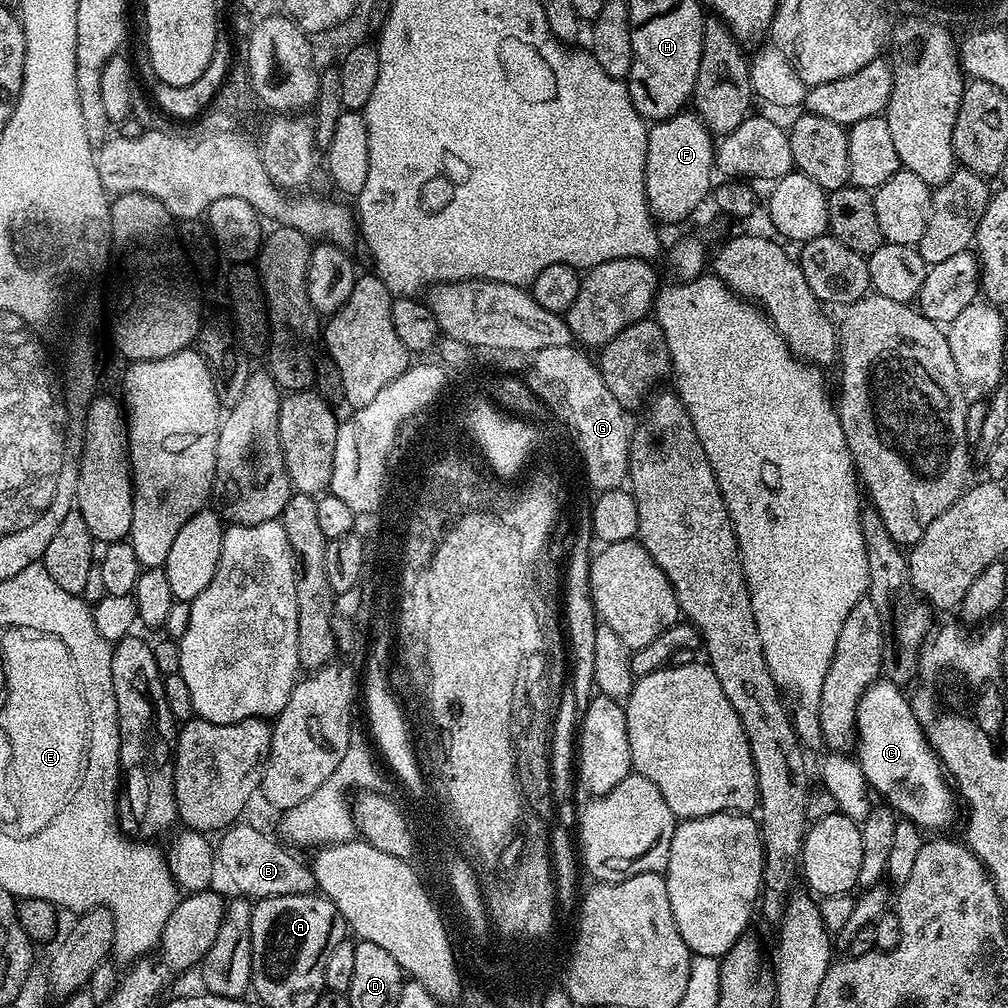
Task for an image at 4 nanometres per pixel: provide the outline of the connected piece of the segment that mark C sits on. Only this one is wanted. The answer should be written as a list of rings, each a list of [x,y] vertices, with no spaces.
[[[880,678],[862,694],[856,708],[854,759],[869,789],[888,799],[887,807],[913,820],[921,830],[948,828],[956,820],[957,793],[914,718],[909,697],[900,692],[901,685]]]

